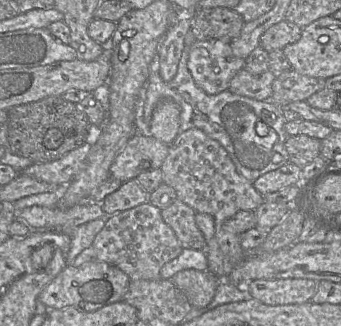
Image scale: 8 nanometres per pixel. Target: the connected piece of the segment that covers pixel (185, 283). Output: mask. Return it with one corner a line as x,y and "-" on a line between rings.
187,269
173,276
174,285
180,289
193,309
205,309
215,296
220,280
208,271

